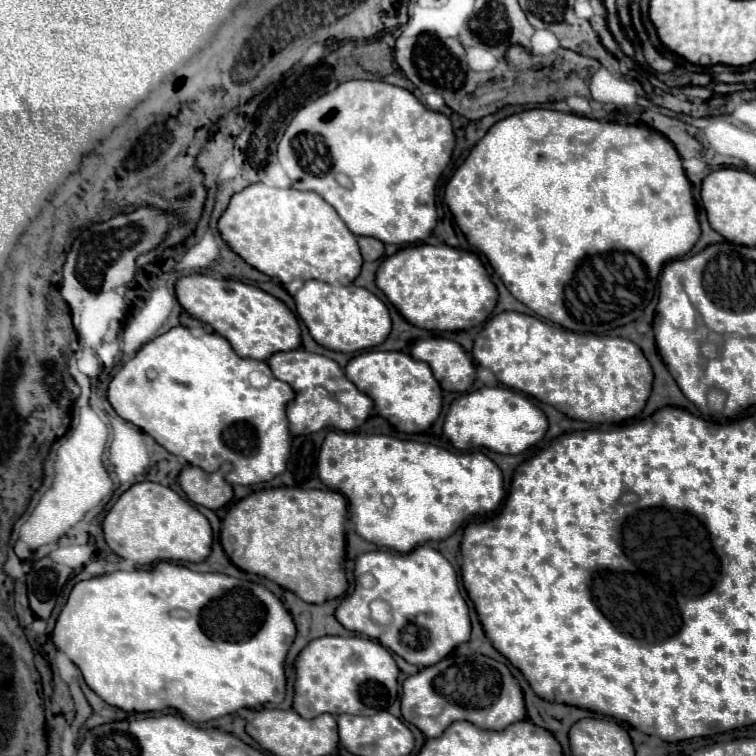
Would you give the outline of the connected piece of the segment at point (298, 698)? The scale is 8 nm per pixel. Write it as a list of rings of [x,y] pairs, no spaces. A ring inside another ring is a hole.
[[[362,636],[316,638],[298,654],[294,670],[296,670],[296,682],[294,682],[294,704],[292,704],[292,708],[302,718],[316,718],[324,712],[372,716],[378,710],[386,710],[396,700],[396,692],[398,692],[396,678],[398,678],[400,670],[398,670],[394,658],[390,656],[390,652],[382,644],[378,644],[370,638],[362,638]]]

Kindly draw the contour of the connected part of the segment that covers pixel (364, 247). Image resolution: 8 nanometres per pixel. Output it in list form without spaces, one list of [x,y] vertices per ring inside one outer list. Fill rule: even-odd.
[[[358,238],[358,244],[360,244],[360,252],[362,252],[362,258],[366,262],[374,262],[374,260],[380,260],[384,256],[384,244],[376,238]]]

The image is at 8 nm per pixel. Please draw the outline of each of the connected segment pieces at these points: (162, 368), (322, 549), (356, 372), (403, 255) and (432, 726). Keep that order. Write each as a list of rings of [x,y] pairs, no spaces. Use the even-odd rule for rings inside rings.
[[[178,326],[178,328],[172,328],[168,330],[166,334],[154,338],[152,342],[144,344],[136,356],[132,360],[128,360],[120,372],[112,378],[110,386],[108,386],[108,400],[112,404],[112,408],[128,422],[140,426],[146,434],[150,434],[160,446],[164,446],[168,452],[172,452],[174,456],[180,456],[184,458],[188,464],[194,464],[194,466],[200,466],[202,470],[206,472],[216,472],[224,462],[230,462],[232,464],[232,470],[230,470],[230,476],[226,476],[226,482],[230,484],[258,484],[258,482],[268,482],[272,480],[274,476],[282,474],[284,468],[286,468],[286,460],[290,456],[290,432],[288,432],[288,420],[286,420],[286,404],[294,398],[294,392],[292,388],[286,384],[286,382],[280,382],[272,376],[270,368],[266,362],[258,362],[258,360],[252,360],[252,358],[240,358],[232,346],[228,344],[226,338],[218,336],[218,334],[204,334],[204,336],[198,336],[194,338],[192,332],[184,326]],[[252,374],[262,374],[266,376],[266,384],[264,386],[256,386],[252,384]]]
[[[303,487],[264,488],[253,492],[248,498],[238,500],[222,520],[220,542],[228,558],[244,572],[264,576],[278,586],[294,592],[304,602],[322,604],[338,598],[346,592],[346,576],[342,570],[344,560],[344,520],[346,500],[334,490],[306,489]]]
[[[370,350],[354,356],[346,368],[346,378],[368,394],[374,402],[374,410],[386,418],[398,432],[420,434],[426,432],[440,414],[442,390],[428,364],[414,360],[404,352],[380,352]]]
[[[446,244],[410,245],[384,258],[376,272],[376,284],[410,324],[424,330],[470,330],[492,314],[498,300],[496,286],[480,258]]]
[[[482,654],[448,656],[436,666],[422,668],[402,684],[400,710],[426,738],[438,738],[452,722],[466,720],[482,730],[504,730],[526,718],[524,698],[508,666]]]

